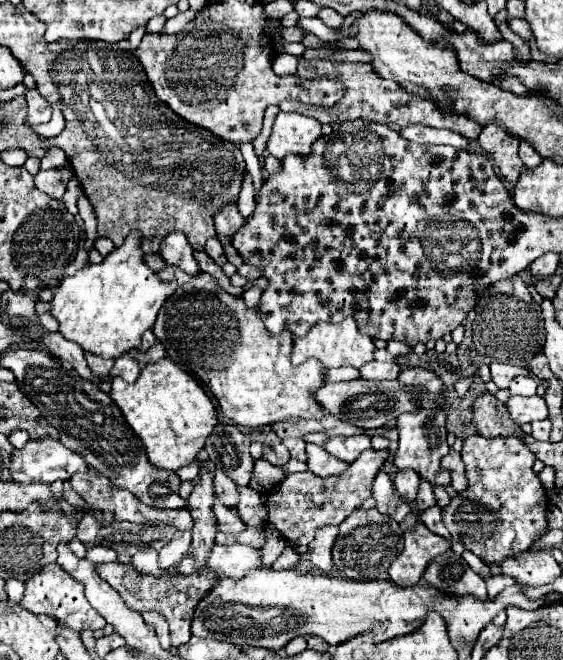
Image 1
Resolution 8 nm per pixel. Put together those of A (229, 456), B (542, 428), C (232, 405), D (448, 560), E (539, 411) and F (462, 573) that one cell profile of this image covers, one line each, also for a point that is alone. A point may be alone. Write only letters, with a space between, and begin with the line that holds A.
A
B
C
D F
E

